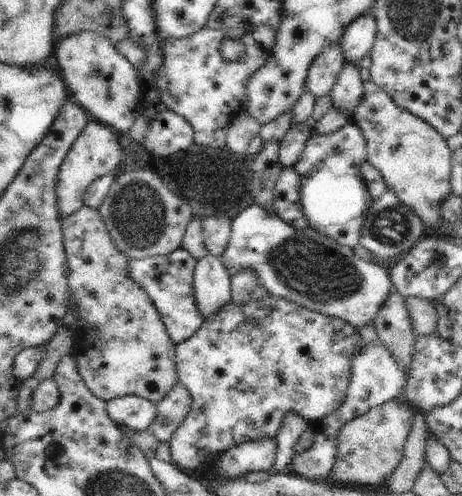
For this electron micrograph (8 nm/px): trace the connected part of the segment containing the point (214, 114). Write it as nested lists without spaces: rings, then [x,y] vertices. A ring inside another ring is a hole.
[[[203,27],[189,37],[162,40],[161,49],[163,49],[163,65],[159,67],[157,79],[153,83],[153,87],[159,93],[159,99],[167,110],[174,111],[189,121],[189,125],[193,127],[195,143],[203,147],[226,147],[227,131],[231,119],[247,110],[247,81],[259,67],[267,63],[267,57],[269,57],[267,44],[259,39],[257,34],[245,31],[243,28],[207,29]],[[225,37],[239,39],[239,42],[245,45],[245,57],[241,61],[229,63],[221,57],[219,45]]]

